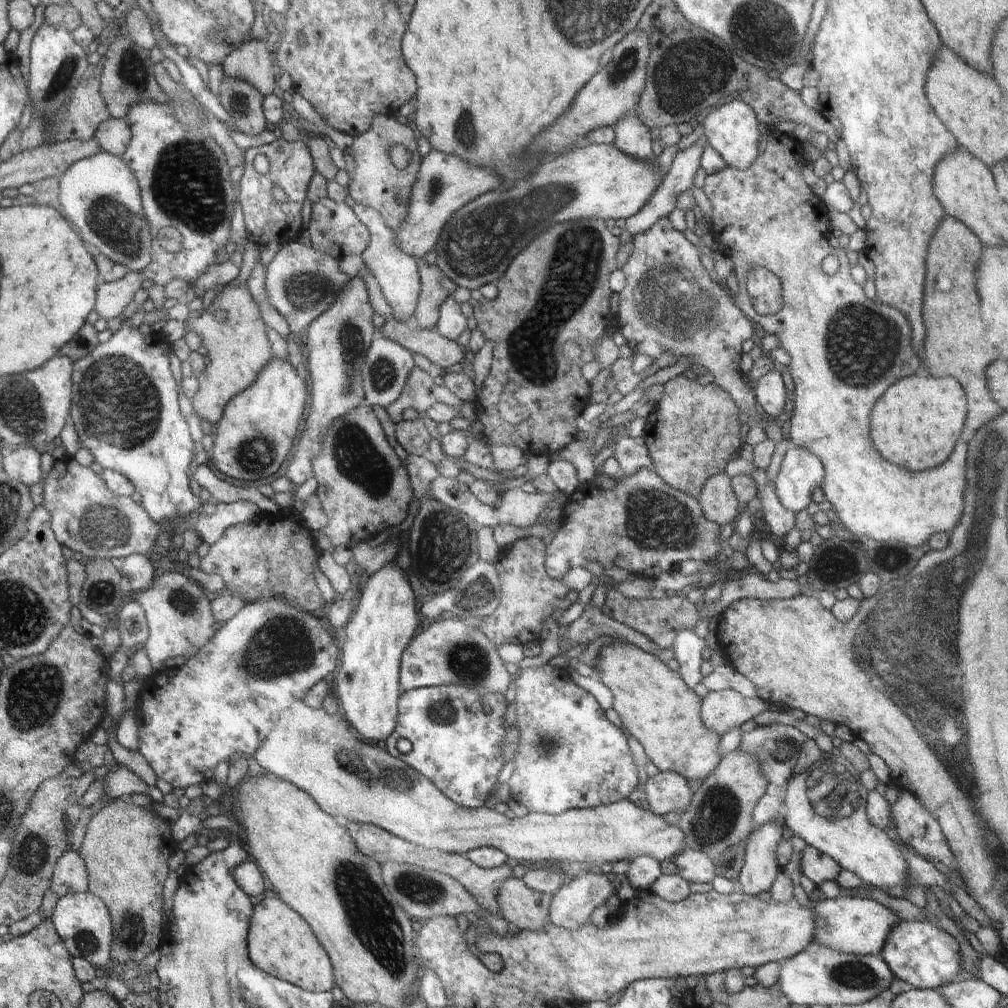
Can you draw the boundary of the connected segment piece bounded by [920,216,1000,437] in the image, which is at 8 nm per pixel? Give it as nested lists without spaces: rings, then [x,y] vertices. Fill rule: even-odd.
[[[944,216],[928,246],[926,256],[926,284],[924,284],[924,324],[926,338],[920,358],[930,366],[930,374],[944,374],[960,380],[968,398],[968,416],[964,434],[968,437],[985,425],[986,420],[1000,412],[990,398],[984,378],[984,368],[998,358],[998,348],[984,340],[984,322],[978,312],[978,294],[974,290],[974,270],[982,252],[982,242],[954,216]],[[934,328],[940,328],[934,332]]]

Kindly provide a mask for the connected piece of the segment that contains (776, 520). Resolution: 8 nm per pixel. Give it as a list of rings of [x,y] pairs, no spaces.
[[[753,466],[751,478],[755,483],[758,498],[762,504],[762,520],[772,532],[773,541],[785,538],[795,528],[795,514],[782,506],[775,492],[775,484],[768,478],[766,469]]]

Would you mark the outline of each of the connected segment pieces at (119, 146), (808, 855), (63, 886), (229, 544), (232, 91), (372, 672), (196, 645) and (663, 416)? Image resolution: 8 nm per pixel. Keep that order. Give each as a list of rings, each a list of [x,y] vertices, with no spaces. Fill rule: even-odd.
[[[109,117],[106,122],[102,122],[95,140],[102,146],[102,151],[122,158],[128,149],[130,138],[128,122],[125,119]]]
[[[806,845],[802,851],[801,865],[803,874],[806,874],[817,888],[822,882],[828,882],[828,880],[834,882],[838,878],[838,872],[842,870],[830,856],[822,854],[810,845]]]
[[[69,850],[58,860],[53,876],[54,894],[59,898],[68,893],[83,893],[89,890],[88,873],[81,852]]]
[[[282,509],[278,513],[268,513],[260,516],[255,522],[238,523],[229,526],[222,537],[220,537],[208,550],[208,554],[201,558],[200,569],[208,574],[220,575],[225,584],[225,592],[242,598],[242,602],[250,604],[258,602],[263,598],[272,598],[280,596],[288,600],[290,606],[312,612],[318,608],[324,607],[324,602],[320,598],[316,580],[314,580],[314,562],[320,560],[320,548],[316,552],[316,540],[312,542],[312,530],[304,522],[300,511]]]
[[[224,75],[222,84],[220,84],[220,90],[216,92],[216,96],[228,116],[236,122],[238,131],[244,134],[258,135],[269,128],[263,114],[262,104],[264,97],[246,80]]]
[[[388,562],[378,572],[359,580],[362,594],[356,606],[356,618],[352,614],[346,625],[342,666],[335,675],[335,695],[343,719],[368,742],[384,744],[396,728],[396,716],[400,716],[398,696],[401,682],[398,682],[398,668],[401,668],[402,652],[414,638],[418,618],[414,608],[414,592],[406,572],[396,562]]]
[[[176,571],[157,573],[152,586],[146,592],[135,593],[131,599],[138,602],[145,612],[149,635],[144,648],[153,664],[153,672],[166,668],[163,664],[168,658],[183,656],[188,659],[194,656],[214,637],[217,620],[210,614],[210,602],[204,590],[190,582],[184,574]]]
[[[680,376],[667,382],[665,388],[670,390],[670,396],[666,396],[666,398],[662,398],[662,402],[658,400],[658,403],[654,404],[654,408],[646,420],[643,434],[654,472],[660,475],[669,486],[696,499],[704,489],[705,483],[711,477],[722,473],[728,462],[736,454],[739,454],[743,447],[740,439],[741,425],[738,423],[741,414],[740,408],[736,406],[732,396],[717,386],[715,382],[702,385],[702,382],[698,382],[697,379]]]

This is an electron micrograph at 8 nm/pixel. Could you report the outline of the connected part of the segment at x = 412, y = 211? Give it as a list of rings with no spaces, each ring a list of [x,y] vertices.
[[[432,149],[421,161],[416,180],[412,184],[406,224],[394,232],[400,250],[404,250],[416,260],[425,256],[440,243],[442,230],[454,214],[480,194],[501,188],[502,184],[501,178],[492,167],[473,165],[458,155]]]

